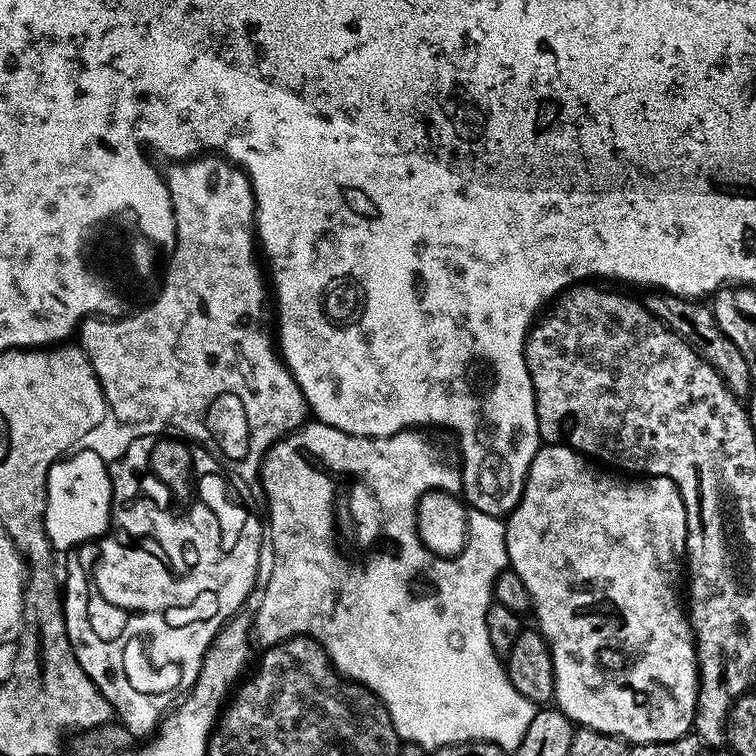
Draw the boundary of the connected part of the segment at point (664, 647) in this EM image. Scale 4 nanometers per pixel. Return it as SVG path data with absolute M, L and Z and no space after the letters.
M544 444L544 445L543 445L543 446L541 446L541 448L540 448L540 449L538 449L538 451L537 451L537 452L536 452L536 456L535 456L535 458L534 458L534 459L532 459L532 465L531 465L531 466L530 466L530 470L529 470L529 471L528 471L528 477L527 477L527 478L526 478L526 482L525 482L525 483L524 483L524 493L523 493L523 494L522 494L522 498L521 498L521 499L520 499L520 501L519 501L519 502L518 502L518 506L517 506L517 507L516 507L516 508L515 508L515 510L514 510L514 511L513 511L513 512L512 512L512 513L511 513L511 514L510 514L510 515L509 515L509 516L508 516L508 517L507 517L507 520L506 520L506 527L505 527L505 530L504 530L504 539L503 539L503 540L504 540L504 541L505 541L505 542L506 542L506 546L507 546L507 547L508 547L508 563L509 563L509 565L510 565L510 568L511 568L511 571L514 571L514 572L516 572L516 573L517 573L517 574L518 574L518 578L522 578L522 582L526 582L526 590L527 590L527 591L528 591L528 593L529 593L529 594L530 594L530 598L531 598L531 599L532 599L532 608L533 608L533 609L534 609L534 613L535 613L535 612L536 612L536 620L537 620L537 622L538 622L538 623L540 623L540 625L538 625L538 631L539 631L539 633L540 633L540 635L541 635L541 636L543 636L543 638L544 638L544 641L545 641L545 642L547 642L547 644L548 644L548 649L549 649L549 650L550 650L550 654L551 654L551 655L552 655L552 665L553 665L553 666L554 666L554 678L555 678L555 679L556 679L556 694L555 694L555 697L554 697L554 704L555 704L555 707L557 707L557 708L559 708L559 709L560 709L560 711L561 711L561 712L563 712L563 713L564 713L564 715L565 715L565 716L567 716L567 717L568 717L568 719L569 719L569 720L571 720L571 721L572 721L572 723L573 723L573 725L576 725L576 726L579 726L579 727L582 727L582 728L593 728L593 729L594 729L594 730L598 730L598 731L599 731L599 732L601 732L601 733L602 733L602 734L606 734L606 735L607 735L607 736L618 736L618 737L620 737L620 739L621 739L621 740L623 740L623 741L625 741L625 742L627 742L627 743L628 743L628 744L629 744L629 745L632 745L632 746L635 746L635 745L637 745L637 744L664 744L664 743L666 743L666 742L667 742L667 741L668 741L668 740L679 740L679 739L680 739L680 737L681 737L681 736L686 736L686 735L689 735L689 733L691 733L691 732L692 732L692 731L693 731L693 728L692 728L692 723L694 723L694 722L695 722L695 720L696 720L696 716L697 716L697 720L698 720L698 705L697 705L697 703L696 703L696 694L697 694L697 691L698 691L698 661L697 661L697 658L696 658L696 641L695 641L695 639L694 639L694 633L693 633L693 630L692 630L692 625L691 625L691 623L690 623L690 620L689 620L689 617L688 617L688 616L687 616L687 615L686 615L686 608L685 608L685 605L684 605L684 608L683 608L683 606L682 606L682 605L680 605L680 592L681 592L681 596L682 596L682 584L681 584L681 588L680 588L680 572L681 572L681 576L682 576L682 569L683 569L683 568L684 568L684 567L685 567L685 564L686 564L686 553L687 553L687 550L688 550L688 527L687 527L687 526L686 526L686 506L685 506L685 505L684 505L684 503L683 503L683 502L682 502L682 494L681 494L681 493L680 493L680 491L679 491L679 490L678 490L678 486L677 486L677 485L676 485L676 483L675 483L675 482L674 482L674 481L672 481L672 480L671 480L671 479L670 479L670 477L668 477L668 476L650 476L650 475L647 475L647 474L644 474L644 475L641 475L641 476L640 476L640 477L639 477L639 478L629 478L629 477L628 477L628 476L627 476L627 475L624 475L624 474L617 474L617 473L616 473L616 472L615 472L615 471L612 471L612 470L605 470L605 469L604 469L604 468L603 468L603 467L601 467L601 465L600 465L600 464L599 464L599 463L596 463L596 462L593 462L593 461L592 461L592 460L591 460L591 459L589 459L589 457L587 457L587 456L585 456L585 455L584 455L584 453L582 453L582 452L577 452L577 451L576 451L576 449L575 449L575 448L570 448L570 447L568 447L568 445L566 445L566 444Z

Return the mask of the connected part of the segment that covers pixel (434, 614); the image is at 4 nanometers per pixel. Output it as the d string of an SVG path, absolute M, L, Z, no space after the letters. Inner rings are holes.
M308 422L303 426L284 436L277 444L274 444L270 451L264 455L264 459L260 462L260 474L258 484L264 487L264 496L268 499L268 532L272 535L272 577L268 580L268 585L264 588L264 601L260 604L260 609L256 612L256 620L254 616L254 636L261 640L261 645L271 646L280 643L282 640L288 640L292 636L313 636L317 642L324 646L328 657L336 666L336 671L340 673L346 670L346 678L350 674L354 674L354 681L358 678L358 664L368 664L368 656L352 656L352 638L358 640L360 644L368 646L368 650L374 654L374 660L386 660L390 676L388 682L392 680L392 672L396 672L398 684L396 686L384 686L380 693L382 698L380 701L386 706L386 710L392 719L392 725L396 731L396 735L401 741L409 744L416 744L425 750L435 750L444 748L448 744L467 744L469 742L487 742L497 744L499 748L503 748L505 753L515 753L516 747L522 742L522 738L528 729L529 720L533 720L538 711L537 705L531 703L522 694L518 694L518 690L514 690L514 686L510 682L505 665L502 663L501 657L490 646L490 634L486 634L486 602L494 602L494 596L464 596L464 594L494 594L494 590L466 590L466 586L462 586L462 568L455 564L452 560L446 561L440 556L440 564L436 564L436 560L432 560L433 549L427 548L425 552L420 552L422 545L416 544L416 540L412 540L412 528L408 528L408 524L412 524L412 515L416 518L416 514L412 512L412 492L404 492L404 484L420 484L420 480L424 480L424 488L432 488L436 484L451 485L452 472L442 465L436 464L432 466L428 459L432 450L424 440L416 440L417 433L412 430L405 430L394 434L393 436L381 436L373 438L371 436L348 436L342 430L338 430L329 424L321 424L319 422ZM348 472L356 472L354 476L358 480L358 490L352 488L352 476L346 474ZM360 476L366 479L366 488L360 488ZM393 492L393 496L388 497L384 501L384 496L380 493ZM330 494L340 496L344 500L348 500L348 508L342 508L338 512L330 512L330 521L328 520L328 503L330 502ZM332 531L348 540L352 540L352 554L374 554L376 546L384 542L384 538L392 532L392 536L396 536L396 544L400 544L400 552L396 552L396 560L372 560L372 564L368 564L368 568L356 568L356 572L348 572L348 564L344 564L344 560L340 560L340 556L336 556L332 552ZM384 564L400 564L400 568L404 568L404 572L396 572L396 576L392 576L392 572L388 572L388 568L384 568ZM416 574L424 574L424 576L432 576L426 578L426 582L418 582L416 584ZM426 584L434 584L438 590L426 590Z

